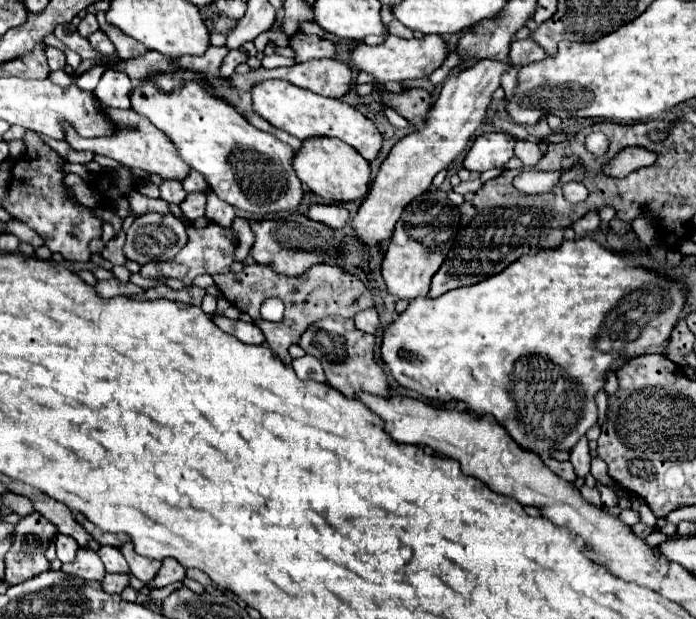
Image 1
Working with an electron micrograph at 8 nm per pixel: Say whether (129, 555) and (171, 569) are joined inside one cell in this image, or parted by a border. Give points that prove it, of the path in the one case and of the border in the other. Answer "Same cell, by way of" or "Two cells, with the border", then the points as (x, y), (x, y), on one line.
Two cells, with the border (145, 584), (152, 581), (152, 579), (154, 579), (154, 577), (158, 574), (158, 571), (162, 566), (162, 560)

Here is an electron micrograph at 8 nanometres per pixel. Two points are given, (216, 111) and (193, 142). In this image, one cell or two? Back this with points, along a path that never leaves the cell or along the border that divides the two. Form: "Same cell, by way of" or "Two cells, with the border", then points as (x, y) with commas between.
Same cell, by way of (203, 141)

